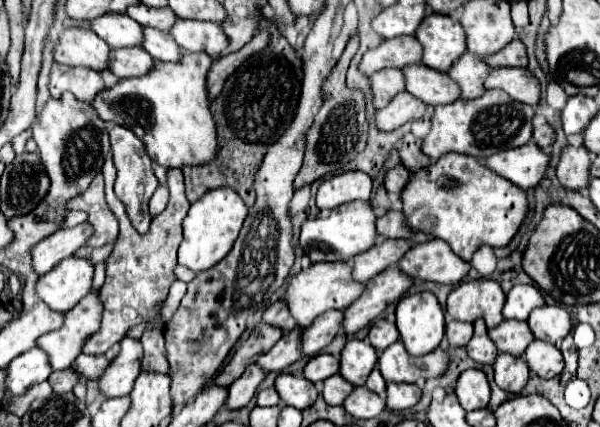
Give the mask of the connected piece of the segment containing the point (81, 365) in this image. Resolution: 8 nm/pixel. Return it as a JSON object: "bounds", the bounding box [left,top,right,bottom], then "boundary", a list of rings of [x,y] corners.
{"bounds":[72,345,120,381],"boundary":[[[114,345],[104,355],[78,355],[78,359],[72,363],[72,371],[76,371],[86,381],[98,381],[100,373],[114,361],[116,353],[120,353],[120,347]]]}

